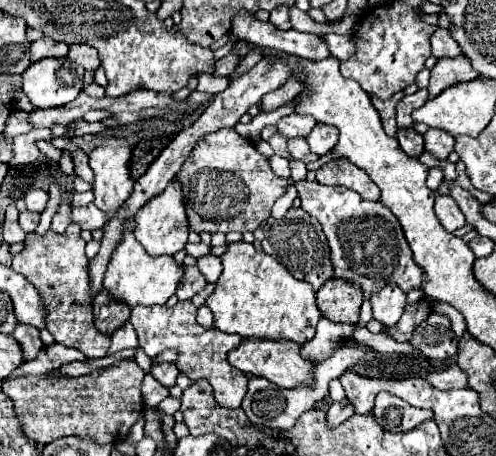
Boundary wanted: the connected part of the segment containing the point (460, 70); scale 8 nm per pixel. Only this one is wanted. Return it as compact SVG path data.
M460 54L456 58L440 58L436 62L436 66L432 68L432 76L430 76L430 98L438 96L442 90L458 84L458 82L468 82L468 80L476 80L480 74L472 68L472 62Z

